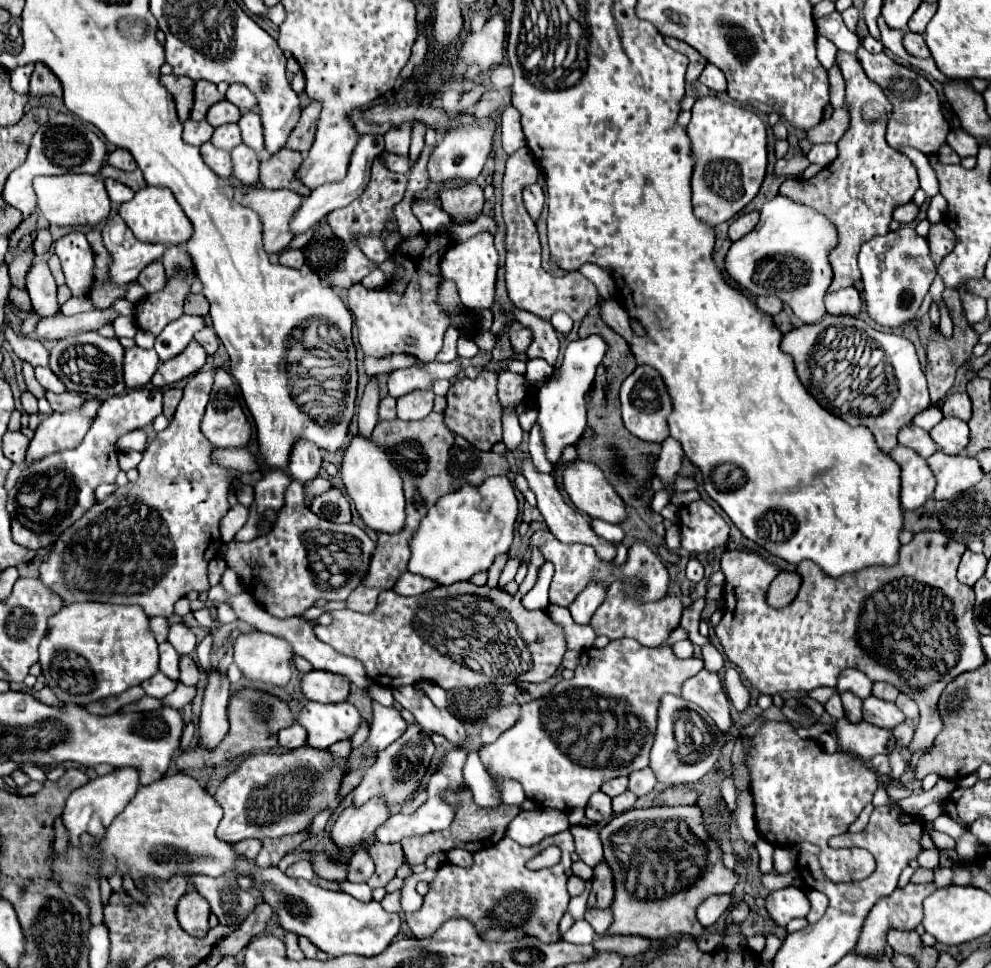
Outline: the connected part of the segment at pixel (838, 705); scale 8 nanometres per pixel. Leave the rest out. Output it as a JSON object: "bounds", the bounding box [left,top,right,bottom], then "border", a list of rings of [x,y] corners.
{"bounds":[826,694,844,718],"border":[[[834,694],[828,702],[826,702],[826,712],[830,714],[830,716],[834,716],[834,718],[844,718],[844,708],[842,708],[842,702],[840,702],[840,696],[838,694]]]}

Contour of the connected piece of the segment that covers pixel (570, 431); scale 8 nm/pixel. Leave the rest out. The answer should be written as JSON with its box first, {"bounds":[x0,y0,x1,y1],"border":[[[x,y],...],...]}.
{"bounds":[534,336,604,464],"border":[[[588,336],[584,340],[570,342],[564,350],[564,360],[554,378],[544,384],[534,386],[534,398],[538,402],[538,422],[544,434],[544,444],[548,446],[548,460],[554,464],[560,460],[564,446],[570,446],[580,440],[586,428],[586,404],[584,396],[592,386],[592,378],[596,374],[596,366],[604,358],[604,342],[602,338]]]}

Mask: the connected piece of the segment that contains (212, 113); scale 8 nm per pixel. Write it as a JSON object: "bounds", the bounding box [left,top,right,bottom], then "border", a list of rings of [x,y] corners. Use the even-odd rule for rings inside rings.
{"bounds":[206,100,242,128],"border":[[[224,100],[224,102],[218,102],[216,106],[212,106],[212,108],[208,110],[206,120],[208,120],[214,128],[218,128],[218,126],[224,126],[224,124],[234,124],[234,122],[238,122],[240,116],[242,116],[240,110],[238,110],[232,102]]]}

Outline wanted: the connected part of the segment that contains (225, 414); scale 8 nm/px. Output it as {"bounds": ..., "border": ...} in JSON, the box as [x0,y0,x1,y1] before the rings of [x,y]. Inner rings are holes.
{"bounds":[202,368,252,448],"border":[[[218,368],[214,374],[210,402],[208,402],[204,420],[202,420],[202,432],[216,448],[242,448],[248,444],[248,440],[252,436],[252,426],[250,426],[250,422],[244,414],[242,402],[240,402],[240,388],[224,368]]]}

